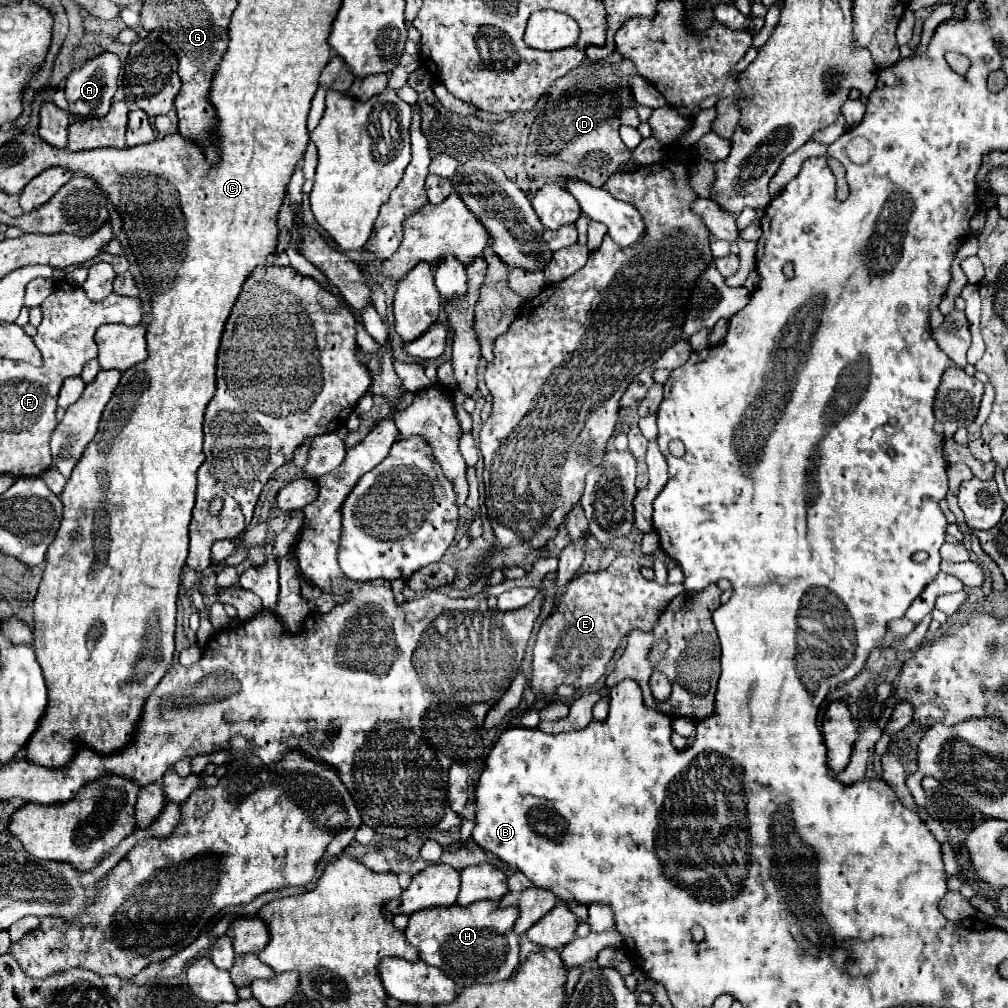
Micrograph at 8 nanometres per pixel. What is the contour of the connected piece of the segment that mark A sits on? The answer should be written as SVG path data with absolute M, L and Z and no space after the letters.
M101 52L95 58L89 58L81 68L75 68L65 82L65 92L69 100L69 112L73 116L105 116L109 112L119 76L119 58L111 52Z

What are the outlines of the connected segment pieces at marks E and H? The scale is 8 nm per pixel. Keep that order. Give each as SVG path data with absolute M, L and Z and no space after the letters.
M617 556L607 570L583 572L577 578L573 578L567 586L565 598L561 598L559 606L541 624L537 632L537 640L533 648L533 678L531 678L531 686L537 698L541 698L541 694L551 698L561 684L573 686L575 690L587 690L593 684L597 684L605 676L605 668L613 658L617 646L621 644L621 638L635 628L651 632L657 622L657 614L661 614L661 610L665 610L665 606L683 590L685 590L683 584L659 586L657 582L645 580L641 576L639 562L629 556Z
M481 900L469 906L437 906L413 912L405 938L419 950L419 958L443 970L457 988L505 980L519 964L519 936L513 932L517 906L499 908L497 902Z

